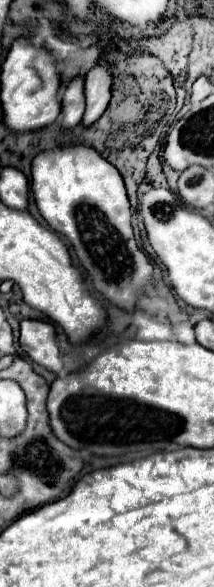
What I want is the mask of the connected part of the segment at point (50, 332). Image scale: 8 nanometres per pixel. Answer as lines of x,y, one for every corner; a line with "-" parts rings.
20,320
20,348
50,372
62,372
62,360
56,344
56,328
46,320

